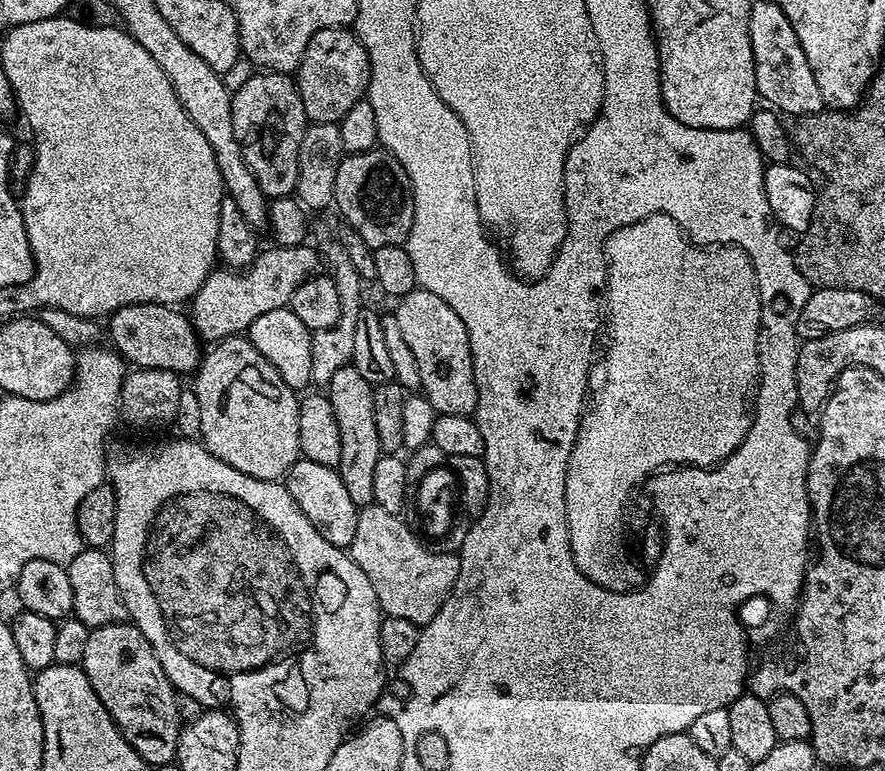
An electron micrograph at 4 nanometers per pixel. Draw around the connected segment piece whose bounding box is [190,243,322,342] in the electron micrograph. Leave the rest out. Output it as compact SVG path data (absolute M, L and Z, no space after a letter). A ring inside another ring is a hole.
M307 243L285 248L271 247L257 254L249 268L237 270L223 266L217 267L192 297L190 319L197 333L205 341L219 342L225 336L247 333L254 318L270 310L289 307L294 298L294 290L298 290L302 282L306 282L311 276L321 271L321 253L317 249L315 252L314 249L308 248Z

